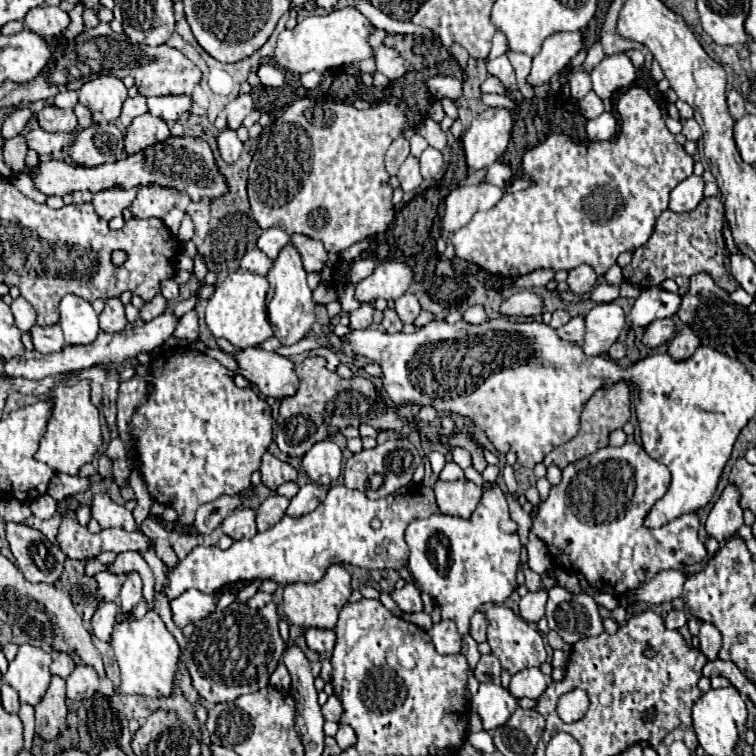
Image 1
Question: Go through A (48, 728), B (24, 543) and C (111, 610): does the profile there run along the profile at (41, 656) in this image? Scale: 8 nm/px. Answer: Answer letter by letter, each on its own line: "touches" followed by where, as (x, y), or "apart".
A: touches (45, 691)
B: apart
C: apart

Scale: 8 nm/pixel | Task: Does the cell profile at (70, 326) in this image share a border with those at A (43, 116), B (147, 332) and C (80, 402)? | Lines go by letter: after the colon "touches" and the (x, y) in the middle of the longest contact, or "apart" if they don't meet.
A: apart
B: touches (84, 344)
C: apart

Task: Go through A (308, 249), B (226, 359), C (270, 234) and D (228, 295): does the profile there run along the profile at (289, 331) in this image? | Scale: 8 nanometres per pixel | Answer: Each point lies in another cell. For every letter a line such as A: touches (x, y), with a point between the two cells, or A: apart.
A: touches (300, 256)
B: apart
C: touches (280, 250)
D: touches (265, 305)

